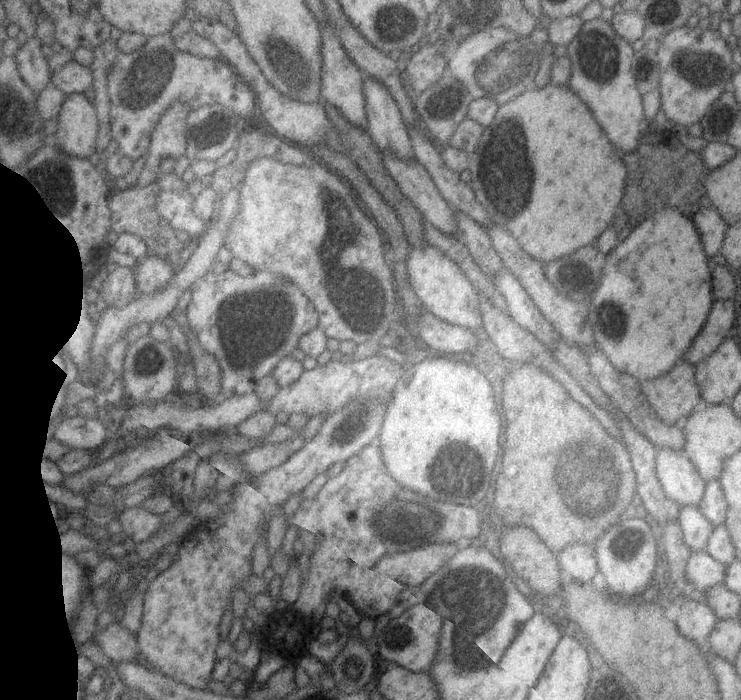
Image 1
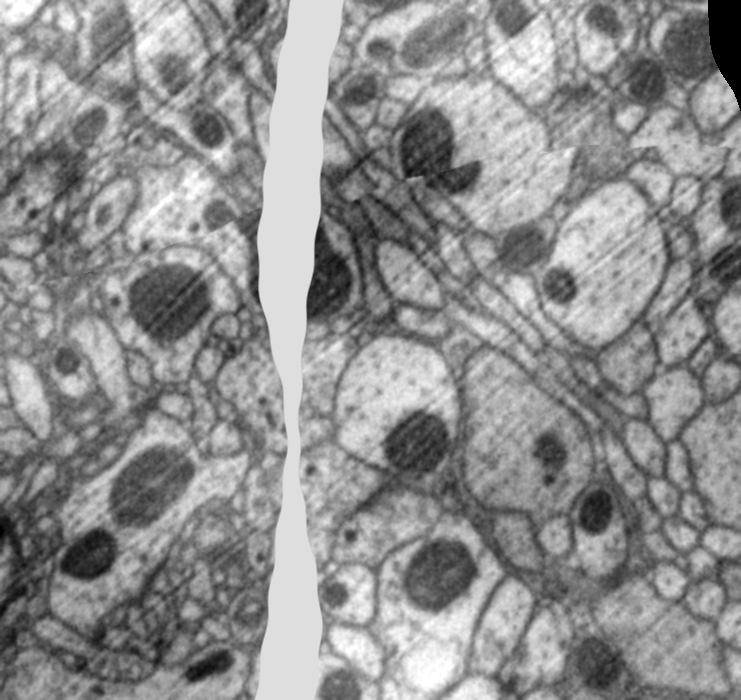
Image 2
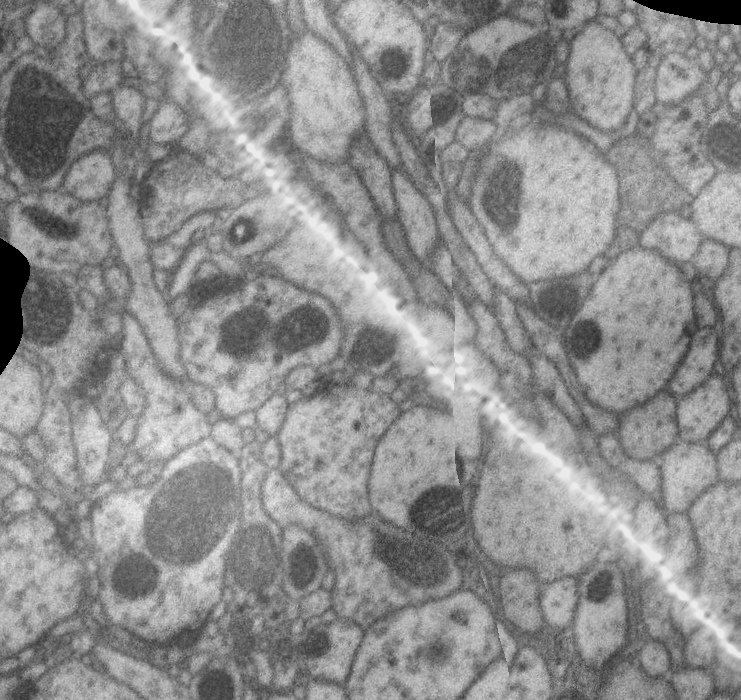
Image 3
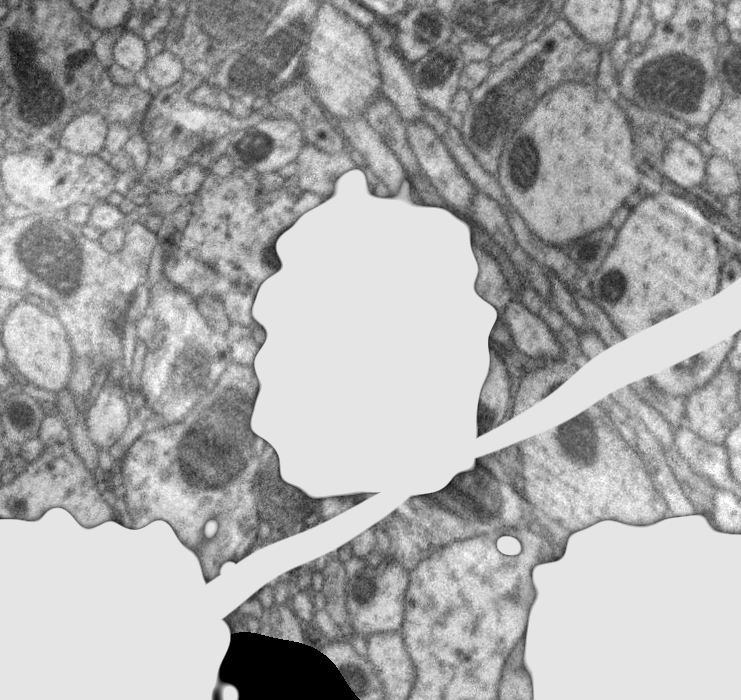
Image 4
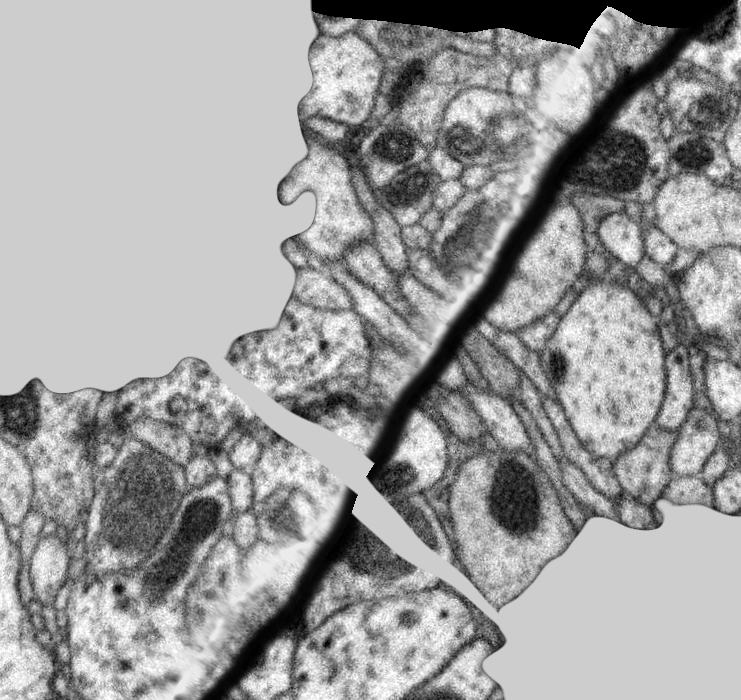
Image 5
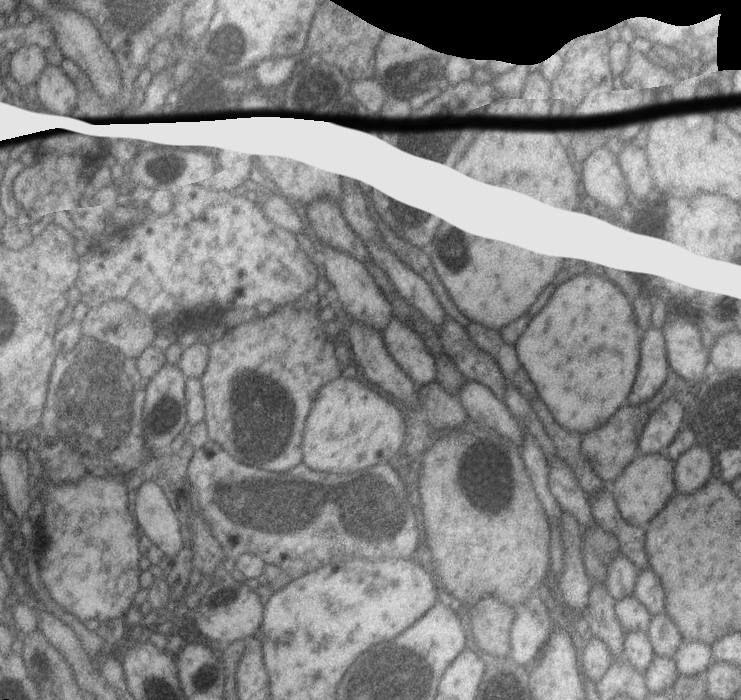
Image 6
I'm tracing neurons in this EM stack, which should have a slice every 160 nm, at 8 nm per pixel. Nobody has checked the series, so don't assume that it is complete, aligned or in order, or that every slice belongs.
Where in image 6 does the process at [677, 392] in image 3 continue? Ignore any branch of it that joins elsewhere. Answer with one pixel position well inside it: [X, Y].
[653, 367]

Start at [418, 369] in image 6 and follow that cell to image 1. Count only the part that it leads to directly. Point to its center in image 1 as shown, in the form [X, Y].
[445, 291]

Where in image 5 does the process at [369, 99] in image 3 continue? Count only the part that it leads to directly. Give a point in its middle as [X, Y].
[387, 241]

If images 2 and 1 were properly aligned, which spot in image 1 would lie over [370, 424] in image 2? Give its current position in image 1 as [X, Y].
[414, 451]

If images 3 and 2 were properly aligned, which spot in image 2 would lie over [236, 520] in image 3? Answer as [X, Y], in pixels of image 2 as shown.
[193, 483]

